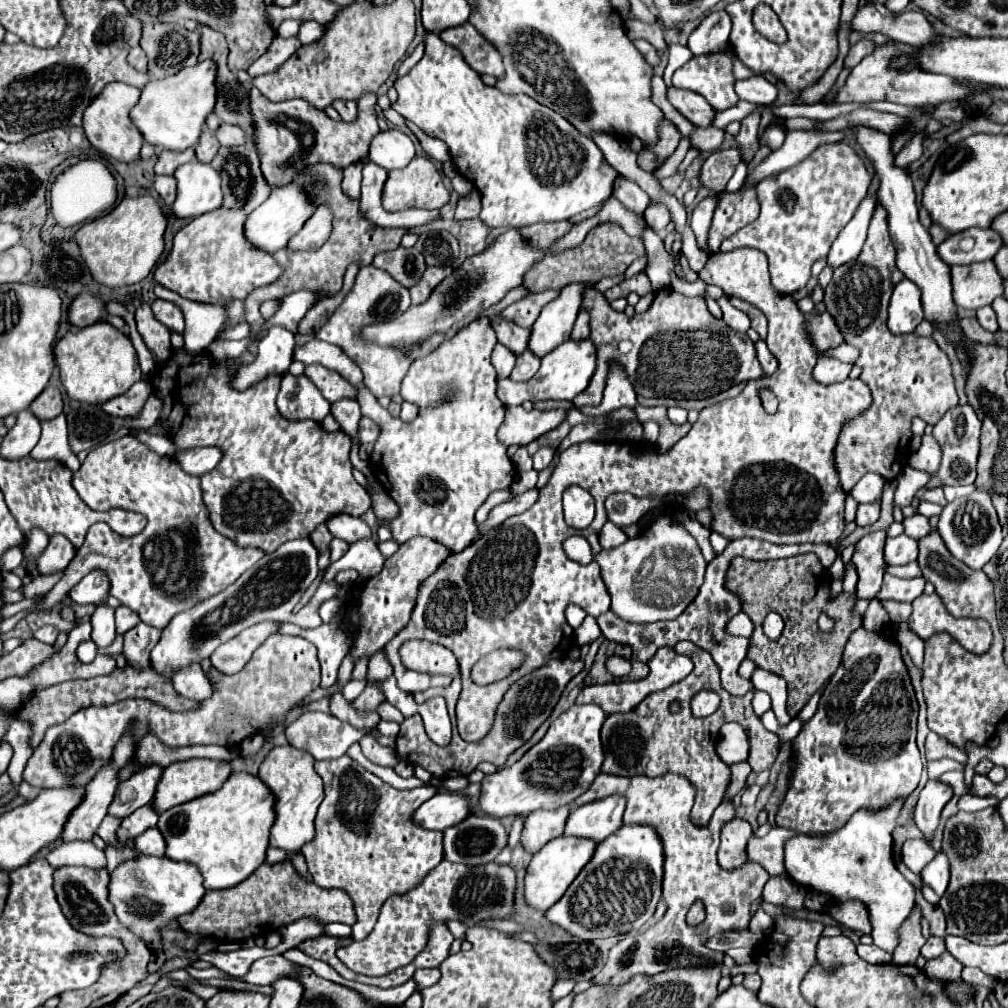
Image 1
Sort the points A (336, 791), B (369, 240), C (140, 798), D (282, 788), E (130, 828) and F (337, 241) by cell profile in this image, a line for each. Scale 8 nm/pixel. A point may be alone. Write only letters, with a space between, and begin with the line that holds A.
A
B F
C
D
E

